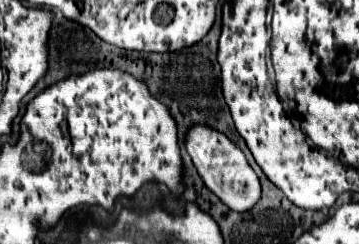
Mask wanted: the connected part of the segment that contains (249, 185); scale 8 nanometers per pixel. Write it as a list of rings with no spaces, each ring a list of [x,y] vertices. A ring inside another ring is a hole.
[[[195,123],[185,135],[185,149],[191,155],[193,165],[201,175],[203,183],[233,211],[241,211],[241,213],[249,211],[261,199],[259,177],[249,167],[245,153],[233,141],[229,141],[229,137],[223,135],[221,131]]]

